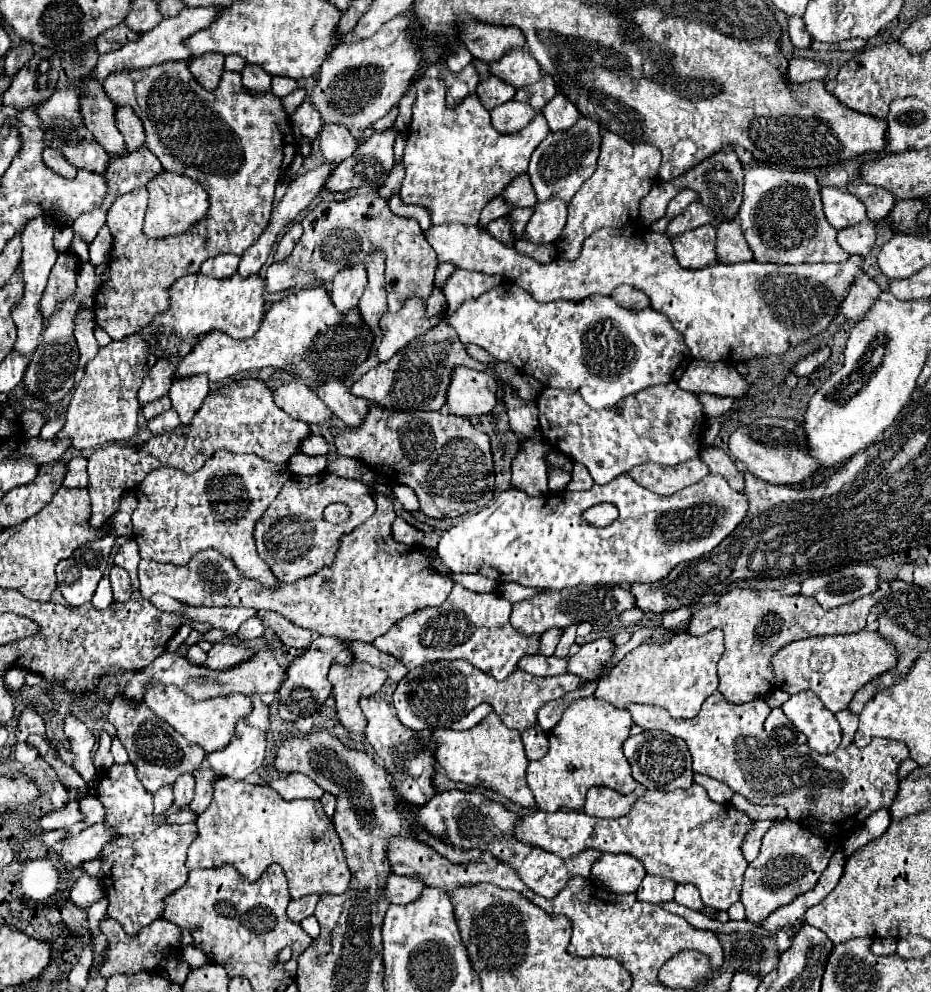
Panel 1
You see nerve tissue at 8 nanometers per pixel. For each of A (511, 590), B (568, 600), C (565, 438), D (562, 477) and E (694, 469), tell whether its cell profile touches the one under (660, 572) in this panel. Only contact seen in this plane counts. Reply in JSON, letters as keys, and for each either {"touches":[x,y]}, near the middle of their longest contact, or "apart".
{"A":{"touches":[521,584]},"B":{"touches":[587,584]},"C":{"touches":[611,480]},"D":{"touches":[558,492]},"E":{"touches":[660,494]}}

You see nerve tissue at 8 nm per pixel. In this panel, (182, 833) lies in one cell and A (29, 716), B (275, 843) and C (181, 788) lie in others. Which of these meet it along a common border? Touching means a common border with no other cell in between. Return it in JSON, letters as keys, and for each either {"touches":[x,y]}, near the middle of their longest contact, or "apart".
{"A":"apart","B":{"touches":[190,846]},"C":"apart"}

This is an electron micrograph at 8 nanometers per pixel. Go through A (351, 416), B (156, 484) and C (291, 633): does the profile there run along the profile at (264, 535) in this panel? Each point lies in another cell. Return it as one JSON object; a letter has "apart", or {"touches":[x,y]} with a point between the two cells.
{"A":"apart","B":{"touches":[254,528]},"C":"apart"}

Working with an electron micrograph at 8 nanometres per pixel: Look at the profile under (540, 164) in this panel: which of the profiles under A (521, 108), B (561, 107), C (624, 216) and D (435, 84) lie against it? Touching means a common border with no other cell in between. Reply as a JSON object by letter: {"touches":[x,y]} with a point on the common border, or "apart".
{"A":"apart","B":{"touches":[566,128]},"C":{"touches":[595,169]},"D":{"touches":[533,151]}}

